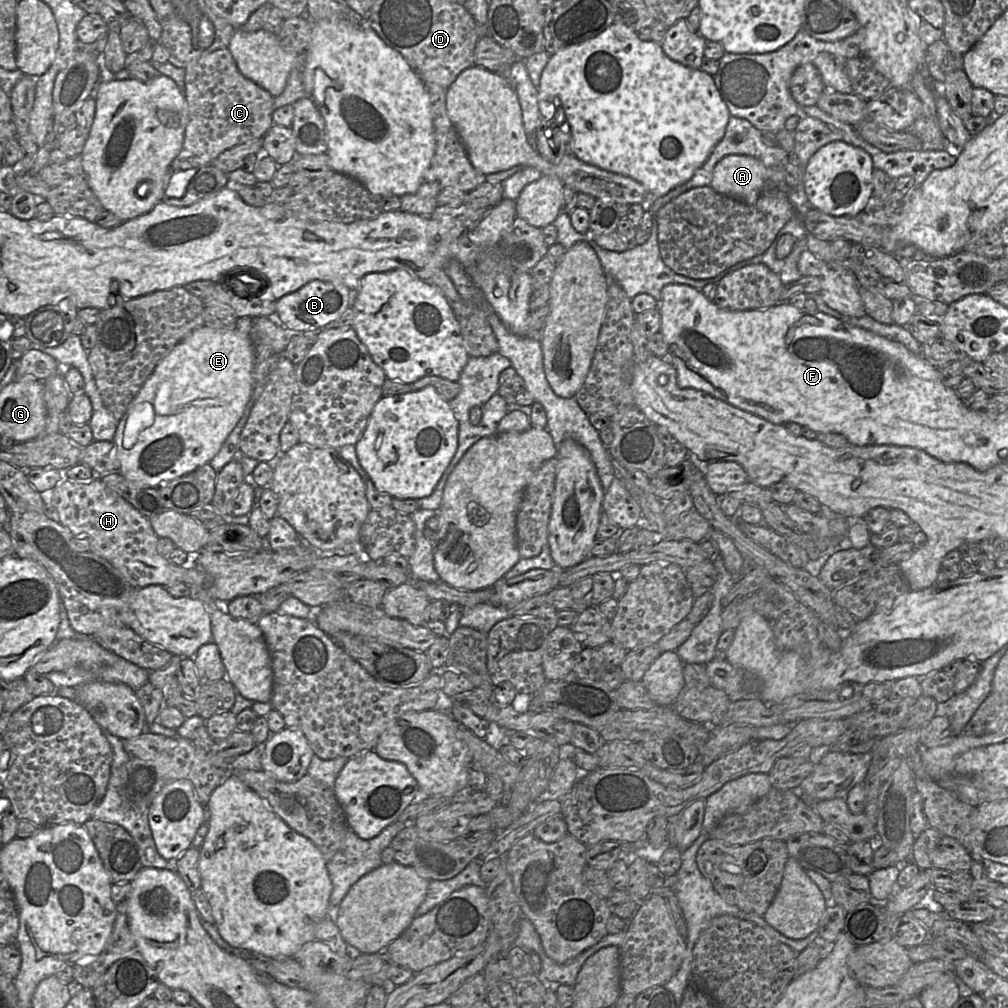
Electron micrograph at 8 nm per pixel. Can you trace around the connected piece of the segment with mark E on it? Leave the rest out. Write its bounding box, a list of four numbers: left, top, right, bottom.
[113,325,255,488]

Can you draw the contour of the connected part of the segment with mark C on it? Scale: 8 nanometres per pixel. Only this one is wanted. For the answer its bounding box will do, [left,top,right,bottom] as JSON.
[169,48,274,181]

